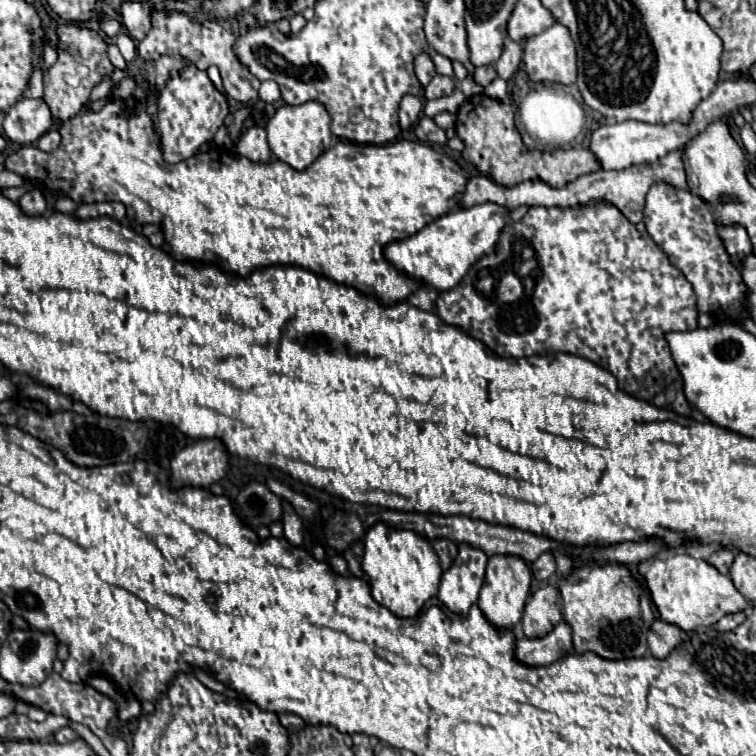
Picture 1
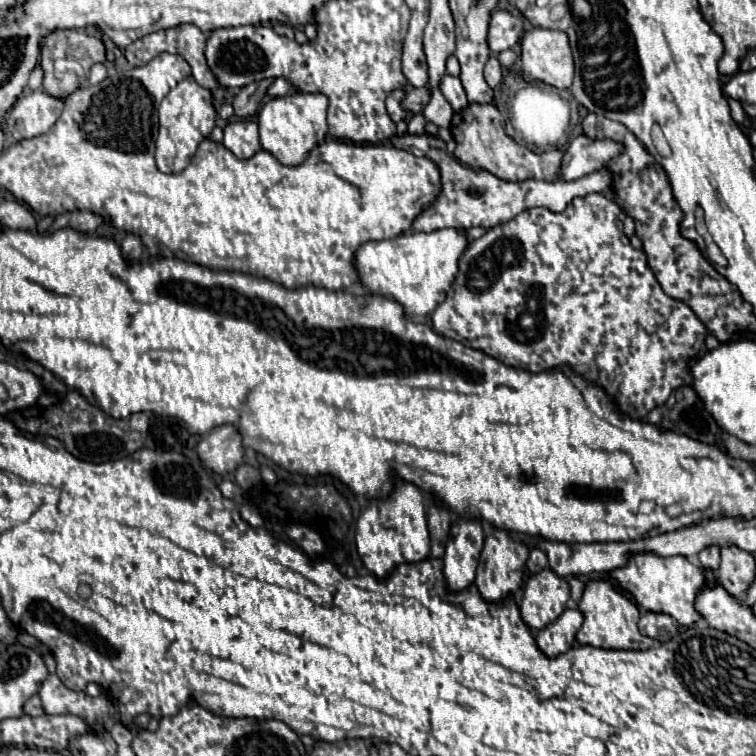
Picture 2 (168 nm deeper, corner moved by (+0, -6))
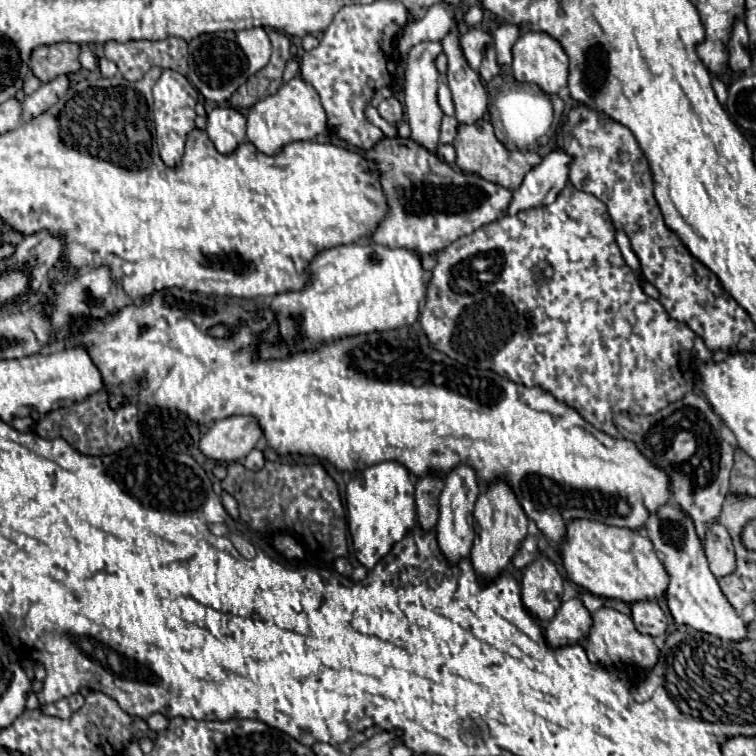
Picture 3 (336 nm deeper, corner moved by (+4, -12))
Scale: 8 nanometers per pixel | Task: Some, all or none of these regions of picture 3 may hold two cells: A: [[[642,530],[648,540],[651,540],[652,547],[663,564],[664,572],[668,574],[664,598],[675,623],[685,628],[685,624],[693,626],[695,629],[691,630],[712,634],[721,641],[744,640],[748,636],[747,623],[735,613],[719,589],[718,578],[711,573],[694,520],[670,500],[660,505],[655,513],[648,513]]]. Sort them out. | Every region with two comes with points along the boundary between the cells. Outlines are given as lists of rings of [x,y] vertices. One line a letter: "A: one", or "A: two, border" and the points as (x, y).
A: one

